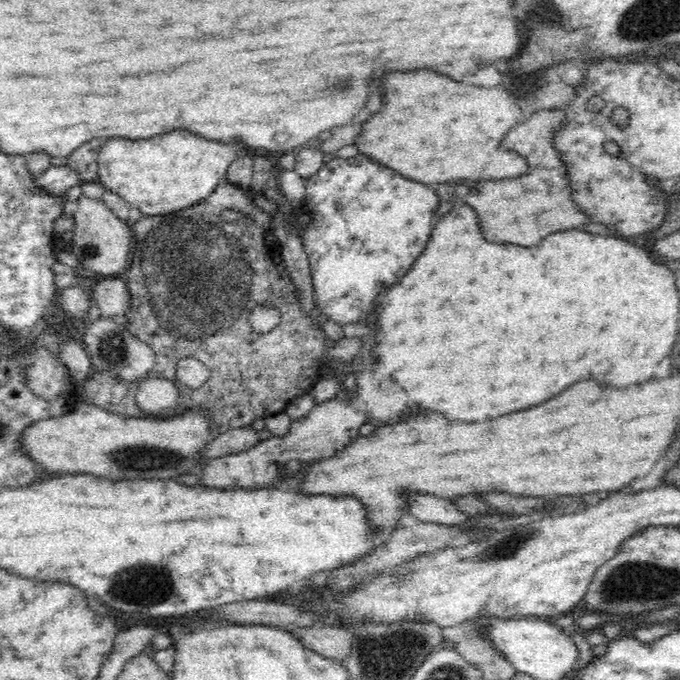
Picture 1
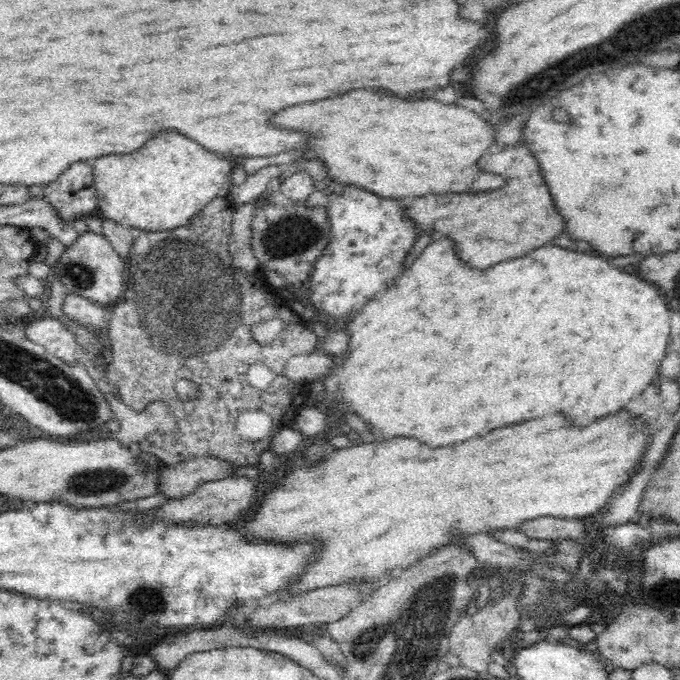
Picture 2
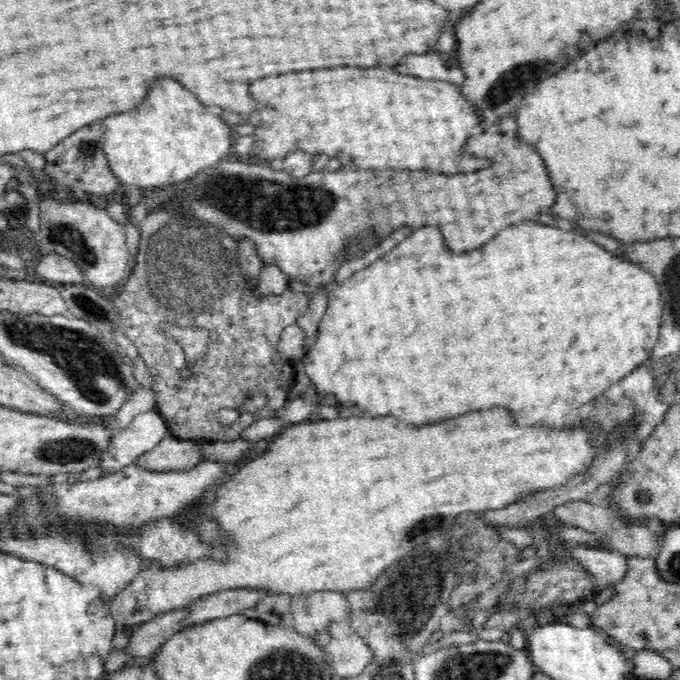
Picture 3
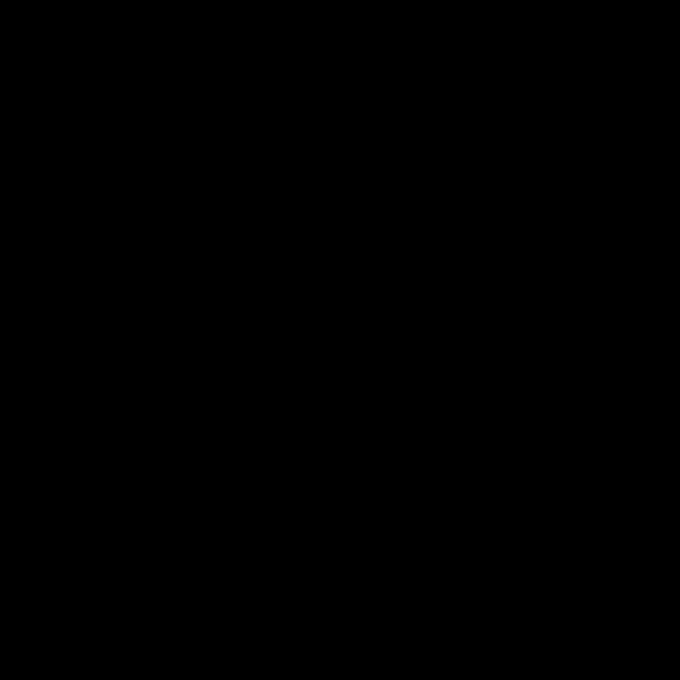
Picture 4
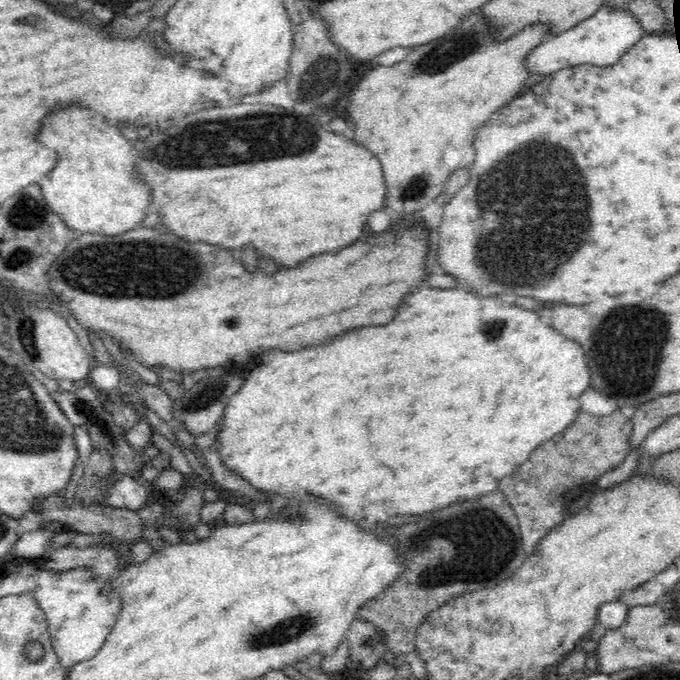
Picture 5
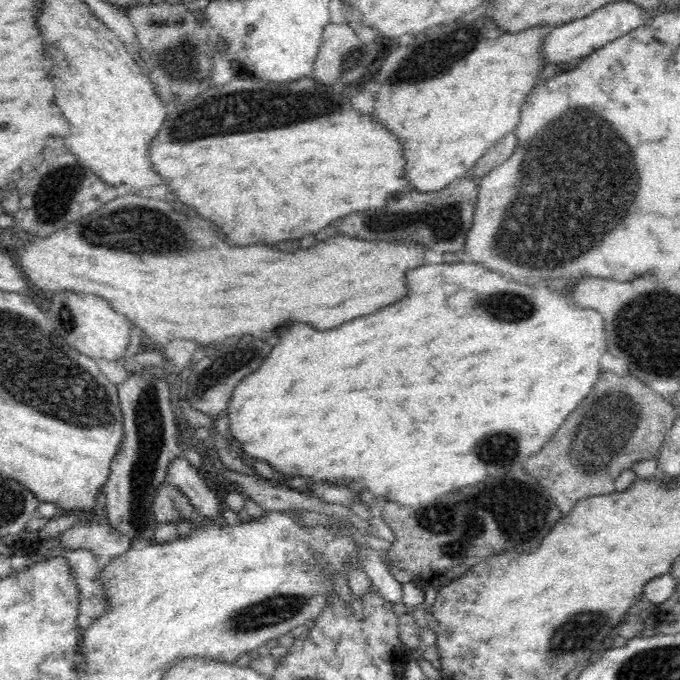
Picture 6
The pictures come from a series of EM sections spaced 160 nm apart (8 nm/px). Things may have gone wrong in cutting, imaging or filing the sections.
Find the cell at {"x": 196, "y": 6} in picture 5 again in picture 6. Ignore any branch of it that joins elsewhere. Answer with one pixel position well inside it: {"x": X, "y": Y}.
{"x": 275, "y": 35}

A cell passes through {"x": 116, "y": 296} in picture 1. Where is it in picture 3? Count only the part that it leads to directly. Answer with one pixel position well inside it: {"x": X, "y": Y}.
{"x": 53, "y": 268}

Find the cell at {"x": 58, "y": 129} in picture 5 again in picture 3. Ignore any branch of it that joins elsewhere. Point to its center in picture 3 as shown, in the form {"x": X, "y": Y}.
{"x": 172, "y": 138}

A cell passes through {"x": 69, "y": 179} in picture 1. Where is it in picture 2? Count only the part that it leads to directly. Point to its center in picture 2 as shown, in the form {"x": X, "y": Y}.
{"x": 36, "y": 213}

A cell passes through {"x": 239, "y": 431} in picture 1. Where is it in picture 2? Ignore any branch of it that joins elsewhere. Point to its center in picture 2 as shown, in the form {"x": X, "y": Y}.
{"x": 183, "y": 480}

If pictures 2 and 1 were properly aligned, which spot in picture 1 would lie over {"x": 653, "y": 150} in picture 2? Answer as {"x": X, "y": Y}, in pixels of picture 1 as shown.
{"x": 657, "y": 137}

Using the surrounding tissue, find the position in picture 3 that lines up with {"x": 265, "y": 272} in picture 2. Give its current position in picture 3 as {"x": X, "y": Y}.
{"x": 271, "y": 241}

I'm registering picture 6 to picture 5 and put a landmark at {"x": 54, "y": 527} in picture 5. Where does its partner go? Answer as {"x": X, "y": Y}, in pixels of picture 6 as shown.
{"x": 88, "y": 491}

